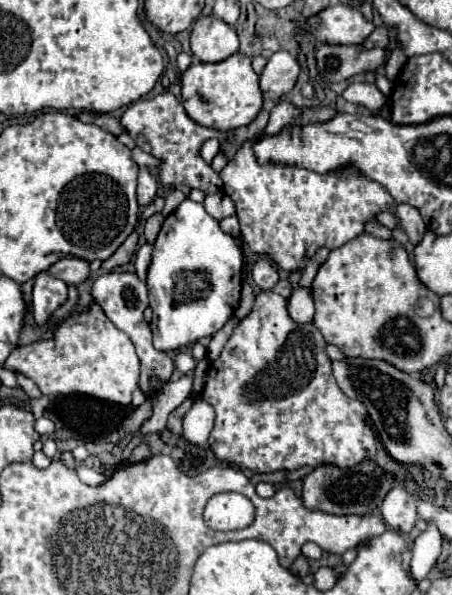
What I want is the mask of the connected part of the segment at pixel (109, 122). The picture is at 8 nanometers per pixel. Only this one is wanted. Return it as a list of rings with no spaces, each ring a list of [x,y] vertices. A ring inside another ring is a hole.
[[[95,114],[95,116],[93,116],[93,124],[97,124],[99,128],[103,126],[105,130],[109,130],[109,132],[115,134],[115,136],[123,132],[123,126],[119,124],[119,120],[113,118],[113,116],[109,116],[109,114],[103,114],[103,118],[101,118],[101,114]]]

